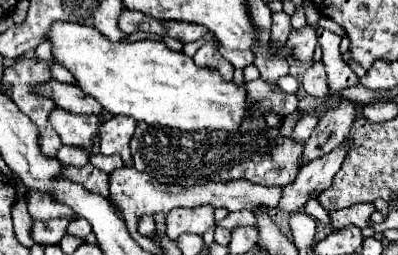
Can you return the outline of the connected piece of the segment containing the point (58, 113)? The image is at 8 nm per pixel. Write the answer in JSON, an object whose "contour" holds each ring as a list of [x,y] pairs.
{"contour":[[[54,108],[48,120],[52,128],[58,132],[62,144],[92,150],[92,136],[98,132],[98,126],[100,126],[98,116],[70,114],[64,108]]]}

